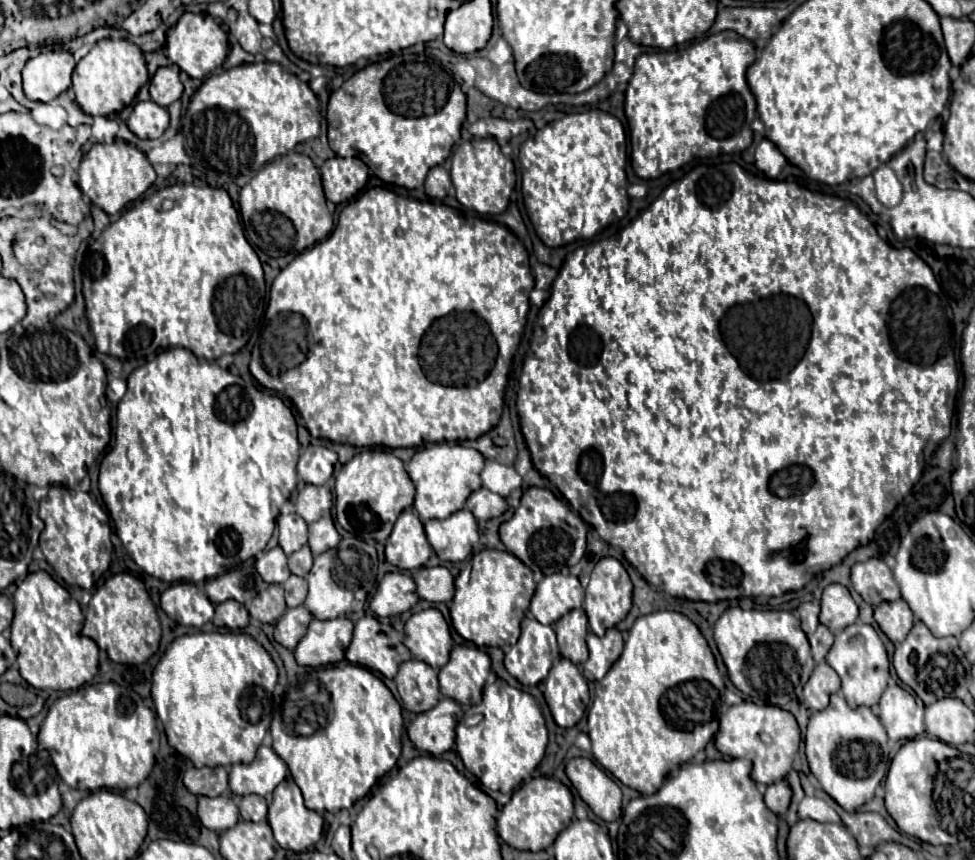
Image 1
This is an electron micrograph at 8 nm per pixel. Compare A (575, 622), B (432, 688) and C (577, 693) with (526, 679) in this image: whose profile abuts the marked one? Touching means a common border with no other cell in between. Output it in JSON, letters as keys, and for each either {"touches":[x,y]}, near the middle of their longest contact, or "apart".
{"A":{"touches":[557,641]},"B":"apart","C":{"touches":[550,669]}}

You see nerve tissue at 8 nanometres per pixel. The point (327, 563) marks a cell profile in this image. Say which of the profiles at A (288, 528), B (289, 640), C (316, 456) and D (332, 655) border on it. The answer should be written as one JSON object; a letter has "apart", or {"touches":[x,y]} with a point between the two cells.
{"A":"apart","B":{"touches":[309,610]},"C":"apart","D":{"touches":[329,618]}}

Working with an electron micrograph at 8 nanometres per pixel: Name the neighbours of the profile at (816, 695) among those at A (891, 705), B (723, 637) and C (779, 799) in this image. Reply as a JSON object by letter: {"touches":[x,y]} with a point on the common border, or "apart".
{"A":"apart","B":{"touches":[806,681]},"C":"apart"}

